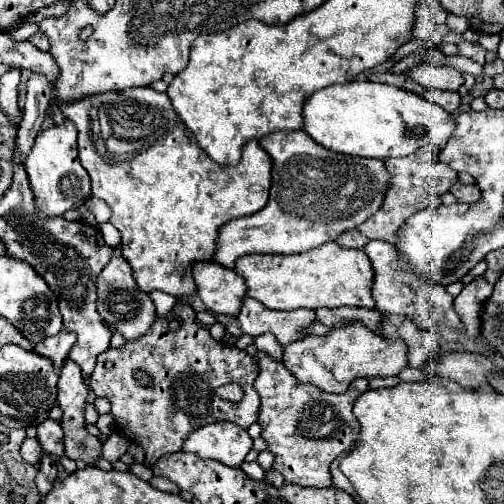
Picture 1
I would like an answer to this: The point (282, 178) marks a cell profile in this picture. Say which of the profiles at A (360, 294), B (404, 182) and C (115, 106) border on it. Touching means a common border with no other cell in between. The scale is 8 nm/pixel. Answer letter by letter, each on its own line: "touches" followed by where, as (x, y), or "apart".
A: touches (280, 253)
B: touches (384, 195)
C: touches (257, 210)

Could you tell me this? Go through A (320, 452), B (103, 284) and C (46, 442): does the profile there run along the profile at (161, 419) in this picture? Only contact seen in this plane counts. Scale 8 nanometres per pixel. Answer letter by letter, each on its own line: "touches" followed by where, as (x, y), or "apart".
A: touches (256, 390)
B: touches (146, 331)
C: apart

